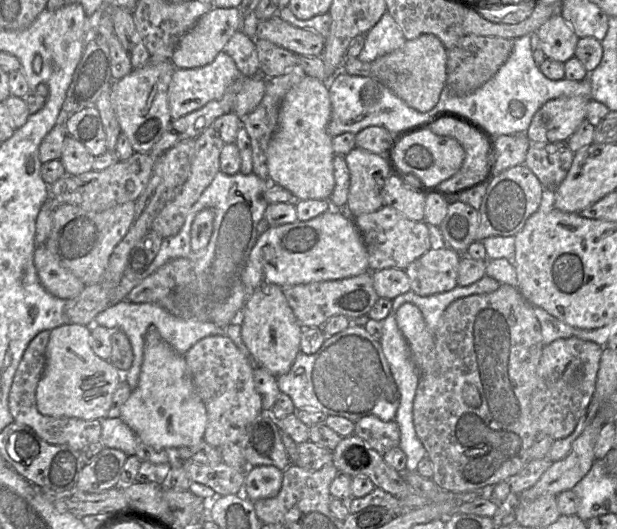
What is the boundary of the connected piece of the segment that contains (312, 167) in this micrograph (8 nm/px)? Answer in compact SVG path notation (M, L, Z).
M306 76L281 102L277 128L267 149L269 180L287 189L296 201L328 200L335 187L332 138L327 132L332 106L328 83Z

